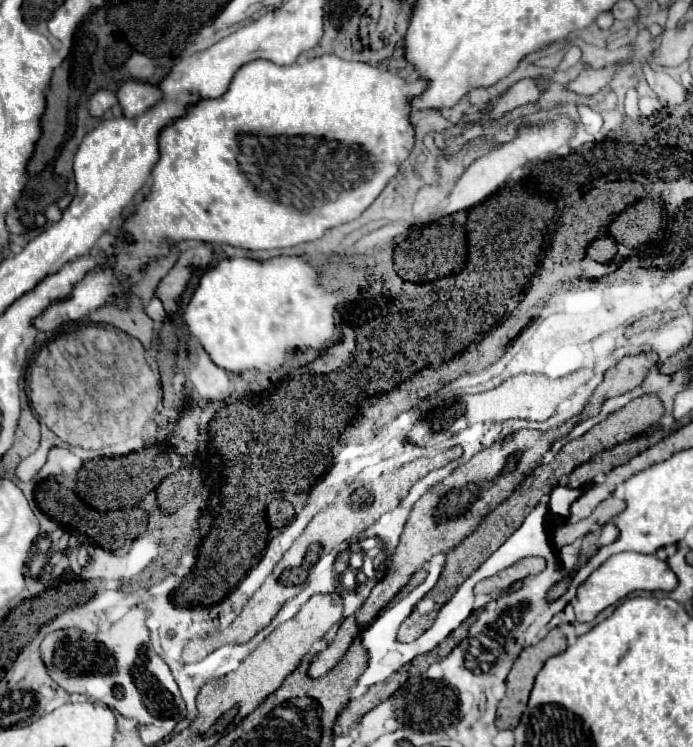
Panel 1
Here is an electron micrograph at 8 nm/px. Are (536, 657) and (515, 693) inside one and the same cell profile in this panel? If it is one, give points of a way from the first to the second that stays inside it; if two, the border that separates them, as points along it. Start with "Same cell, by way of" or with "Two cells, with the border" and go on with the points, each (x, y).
Same cell, by way of (524, 675)

